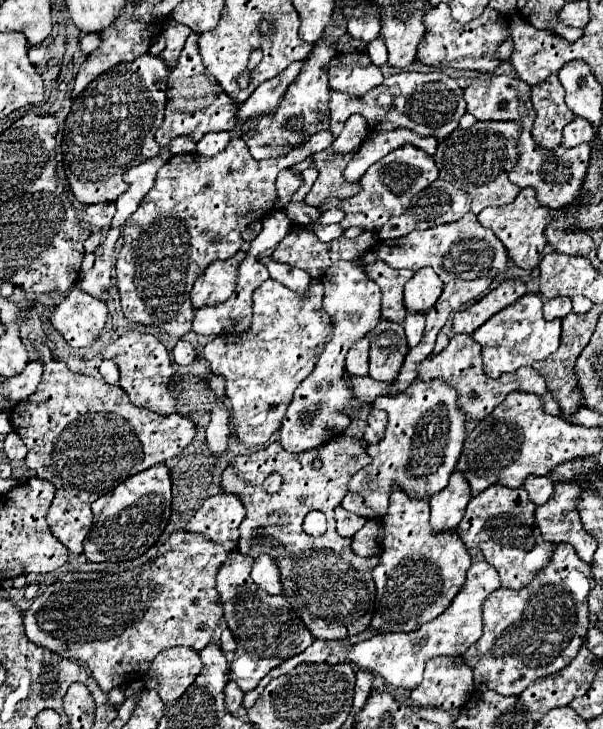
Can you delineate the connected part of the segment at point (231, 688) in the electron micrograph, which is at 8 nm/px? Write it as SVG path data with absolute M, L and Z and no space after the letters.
M228 681L226 689L224 689L224 695L226 695L226 709L228 709L230 713L236 713L238 707L242 705L244 693L238 689L238 685L234 685L234 681Z

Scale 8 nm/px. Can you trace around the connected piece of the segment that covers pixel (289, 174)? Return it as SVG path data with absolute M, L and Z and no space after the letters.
M284 169L278 175L276 189L278 189L278 197L280 197L280 201L278 201L280 209L284 209L290 203L290 197L302 187L302 183L304 183L302 175L298 171L294 171L294 169Z

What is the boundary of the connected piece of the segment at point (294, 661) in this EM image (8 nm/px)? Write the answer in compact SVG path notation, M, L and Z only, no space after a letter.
M316 639L304 653L298 653L298 655L286 659L280 667L276 667L276 669L272 671L272 675L270 675L270 679L280 677L280 675L292 671L292 669L294 669L296 665L300 665L300 663L324 663L330 653L332 653L332 649L330 649L330 645L328 645L328 641Z

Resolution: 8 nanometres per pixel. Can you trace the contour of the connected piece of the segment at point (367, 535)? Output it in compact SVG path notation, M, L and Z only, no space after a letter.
M366 521L366 525L354 535L352 549L360 557L378 555L382 551L382 525L378 521Z

